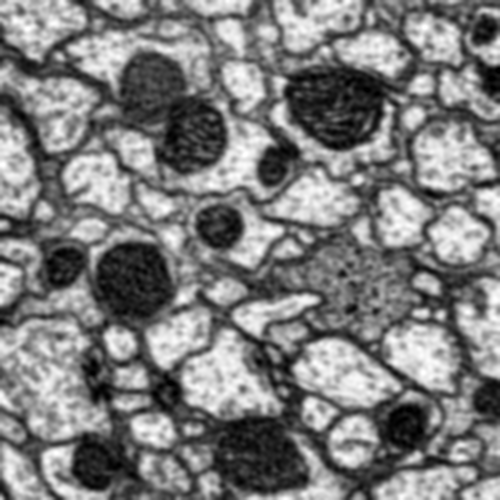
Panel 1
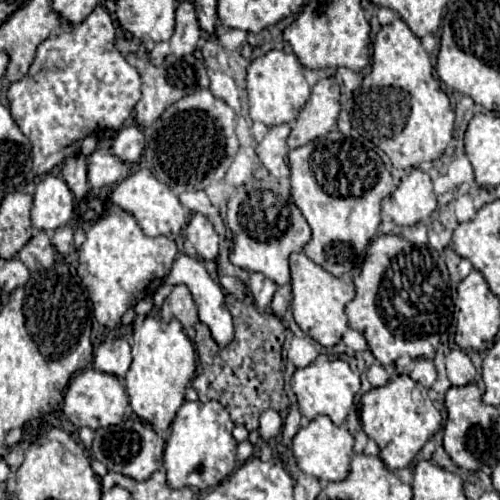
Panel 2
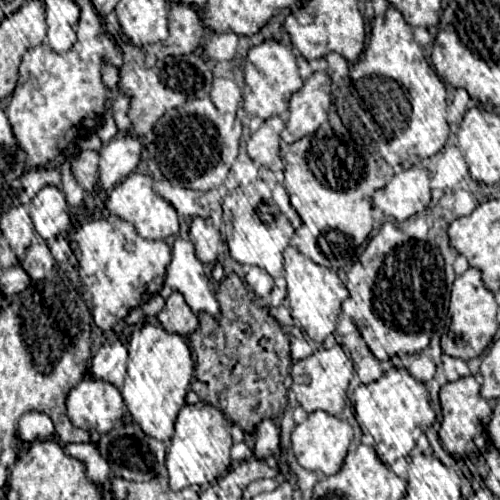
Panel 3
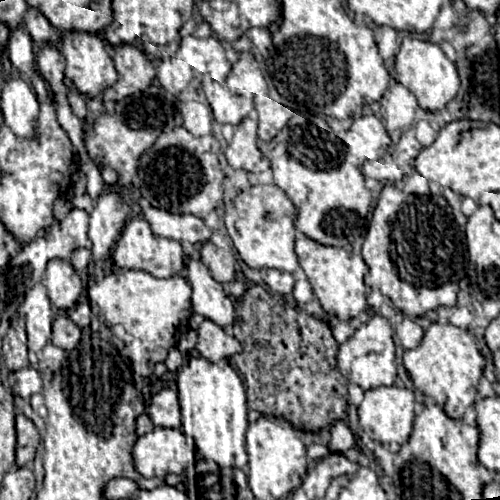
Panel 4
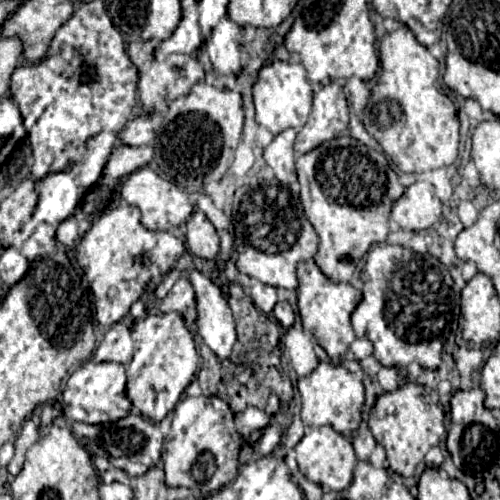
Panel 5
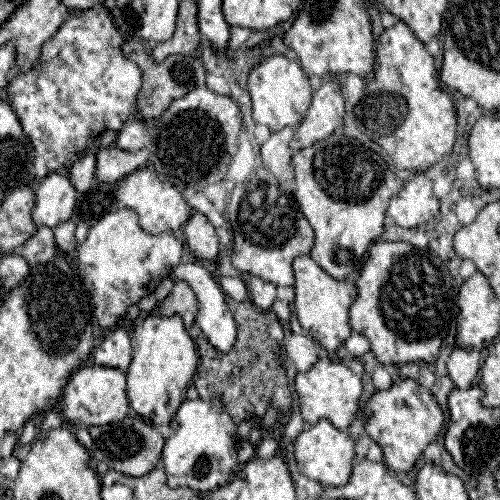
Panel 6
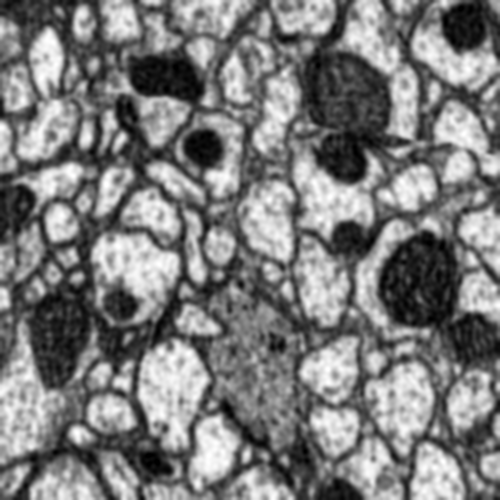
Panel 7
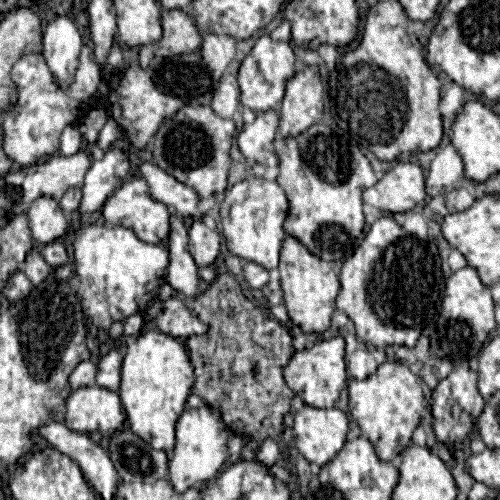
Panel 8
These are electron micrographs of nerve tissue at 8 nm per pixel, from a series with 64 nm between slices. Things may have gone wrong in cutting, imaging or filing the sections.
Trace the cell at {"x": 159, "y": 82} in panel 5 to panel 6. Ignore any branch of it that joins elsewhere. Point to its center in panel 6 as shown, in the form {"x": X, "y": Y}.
{"x": 162, "y": 83}

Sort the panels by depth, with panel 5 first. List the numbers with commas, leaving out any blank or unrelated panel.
5, 6, 2, 1, 3, 4, 8, 7

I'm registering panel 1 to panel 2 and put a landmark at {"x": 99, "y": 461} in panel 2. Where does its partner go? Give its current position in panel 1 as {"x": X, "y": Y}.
{"x": 410, "y": 454}

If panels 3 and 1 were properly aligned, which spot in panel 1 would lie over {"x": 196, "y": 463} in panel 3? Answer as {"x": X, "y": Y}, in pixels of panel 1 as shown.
{"x": 439, "y": 362}

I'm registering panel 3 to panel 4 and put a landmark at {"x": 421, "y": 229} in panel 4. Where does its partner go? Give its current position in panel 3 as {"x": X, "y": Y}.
{"x": 407, "y": 271}

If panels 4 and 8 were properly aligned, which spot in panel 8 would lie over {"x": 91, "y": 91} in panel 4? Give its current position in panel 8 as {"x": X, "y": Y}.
{"x": 133, "y": 41}

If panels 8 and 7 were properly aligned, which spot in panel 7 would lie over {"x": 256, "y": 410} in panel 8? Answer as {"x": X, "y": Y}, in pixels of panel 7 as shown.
{"x": 273, "y": 411}

